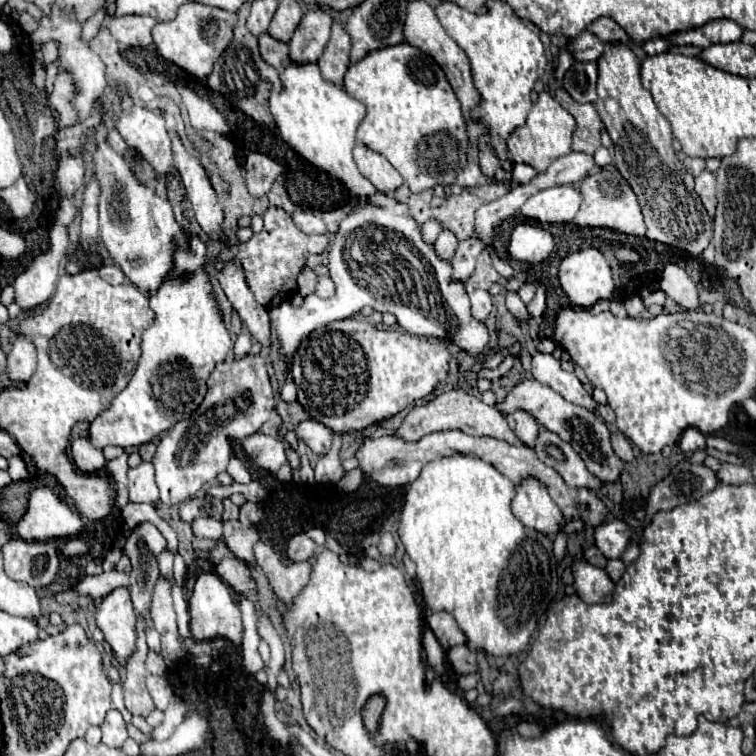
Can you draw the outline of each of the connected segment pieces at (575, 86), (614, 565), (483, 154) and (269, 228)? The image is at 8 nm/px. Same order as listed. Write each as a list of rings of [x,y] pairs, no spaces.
[[[574,61],[572,67],[566,71],[562,87],[570,93],[570,97],[578,103],[594,103],[598,83],[598,65],[596,63],[580,63]]]
[[[610,559],[608,561],[608,565],[606,565],[606,573],[608,573],[608,577],[616,583],[620,577],[622,577],[622,573],[624,573],[624,563],[620,561],[620,559]]]
[[[484,135],[480,139],[480,167],[486,175],[502,181],[502,183],[510,183],[510,171],[504,171],[500,161],[492,155],[492,149],[490,149],[490,137]]]
[[[270,207],[264,213],[264,229],[260,233],[254,233],[250,241],[230,245],[228,249],[224,249],[222,255],[216,259],[216,267],[220,269],[222,261],[238,257],[244,267],[246,283],[252,289],[256,301],[266,309],[270,309],[296,295],[296,277],[304,267],[306,257],[312,253],[322,253],[326,247],[328,247],[326,235],[306,235],[302,229],[294,225],[294,221],[284,209]]]

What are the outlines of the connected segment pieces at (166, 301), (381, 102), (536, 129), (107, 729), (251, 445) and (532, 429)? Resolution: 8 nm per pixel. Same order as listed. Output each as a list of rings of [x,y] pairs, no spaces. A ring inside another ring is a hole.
[[[186,233],[188,243],[186,247],[174,249],[174,267],[164,277],[162,285],[156,293],[150,295],[150,309],[154,311],[154,323],[142,335],[142,357],[138,367],[132,375],[128,387],[114,399],[112,407],[104,411],[92,425],[90,425],[90,443],[98,449],[106,445],[120,445],[120,447],[138,447],[142,443],[150,443],[160,433],[172,429],[178,421],[184,421],[198,409],[202,397],[206,395],[206,381],[214,371],[218,361],[224,361],[232,351],[232,339],[224,325],[222,311],[214,297],[214,289],[210,283],[210,275],[206,271],[208,263],[208,243],[200,239],[200,235]]]
[[[408,43],[372,51],[362,61],[350,65],[344,77],[344,89],[350,97],[362,101],[368,109],[364,121],[358,125],[356,139],[372,151],[384,155],[410,185],[412,193],[420,193],[436,185],[452,185],[456,181],[458,173],[466,165],[468,135],[464,115],[456,93],[444,77],[444,71],[430,55]]]
[[[546,91],[538,95],[538,101],[534,103],[524,127],[514,129],[514,133],[508,139],[508,159],[512,163],[526,163],[530,167],[536,169],[536,173],[544,173],[548,169],[548,165],[570,153],[570,141],[576,129],[576,121],[574,117],[570,117],[570,113],[566,113],[566,109],[562,109],[554,97],[550,97]]]
[[[110,711],[102,723],[102,743],[110,747],[122,747],[128,739],[126,723],[118,711]]]
[[[254,433],[242,441],[242,447],[256,465],[270,473],[276,473],[286,463],[286,443],[276,437]]]
[[[516,409],[514,413],[508,413],[506,415],[506,421],[510,425],[510,429],[516,433],[516,437],[526,443],[528,447],[534,445],[536,441],[536,435],[538,435],[538,423],[534,417],[530,417],[530,413],[522,411],[522,409]]]

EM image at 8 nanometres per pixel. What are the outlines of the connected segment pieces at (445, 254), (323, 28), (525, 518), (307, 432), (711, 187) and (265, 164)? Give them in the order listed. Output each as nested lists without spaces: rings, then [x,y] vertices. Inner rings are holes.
[[[442,231],[440,237],[438,237],[436,243],[434,243],[436,255],[438,255],[440,259],[444,259],[444,261],[448,261],[448,259],[454,255],[456,247],[458,247],[458,241],[456,241],[456,237],[454,237],[450,231]]]
[[[310,9],[304,13],[292,41],[290,41],[290,59],[296,63],[318,61],[328,39],[330,39],[332,17],[326,9]]]
[[[526,477],[512,501],[512,513],[526,525],[540,533],[558,533],[562,527],[562,513],[546,493],[546,487],[536,477]]]
[[[302,421],[296,429],[296,435],[300,439],[304,439],[304,443],[318,455],[326,455],[330,445],[332,445],[332,435],[328,433],[328,429],[318,423],[318,421]]]
[[[702,171],[696,177],[696,193],[700,195],[710,217],[714,217],[716,211],[716,175],[710,171]]]
[[[250,153],[246,159],[246,187],[250,195],[264,197],[278,175],[282,175],[282,167],[262,153]]]

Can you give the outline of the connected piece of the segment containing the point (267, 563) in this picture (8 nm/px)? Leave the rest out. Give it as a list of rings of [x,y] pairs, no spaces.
[[[264,541],[256,543],[254,547],[254,555],[258,565],[264,569],[272,595],[284,603],[286,609],[290,609],[294,597],[298,597],[298,593],[306,587],[306,581],[310,579],[310,571],[312,565],[310,563],[292,563],[292,565],[284,565],[278,555],[272,551],[272,547]]]

